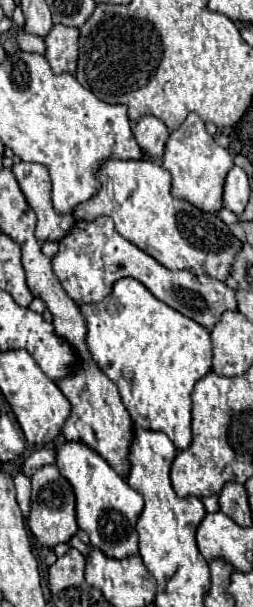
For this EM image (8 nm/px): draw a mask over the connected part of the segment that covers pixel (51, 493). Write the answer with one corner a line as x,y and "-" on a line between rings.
55,464
41,466
31,476
31,512
27,518
29,530
39,540
39,544
47,548
55,548
61,542
69,542
75,536
77,520
75,520
75,494
67,478
63,478

